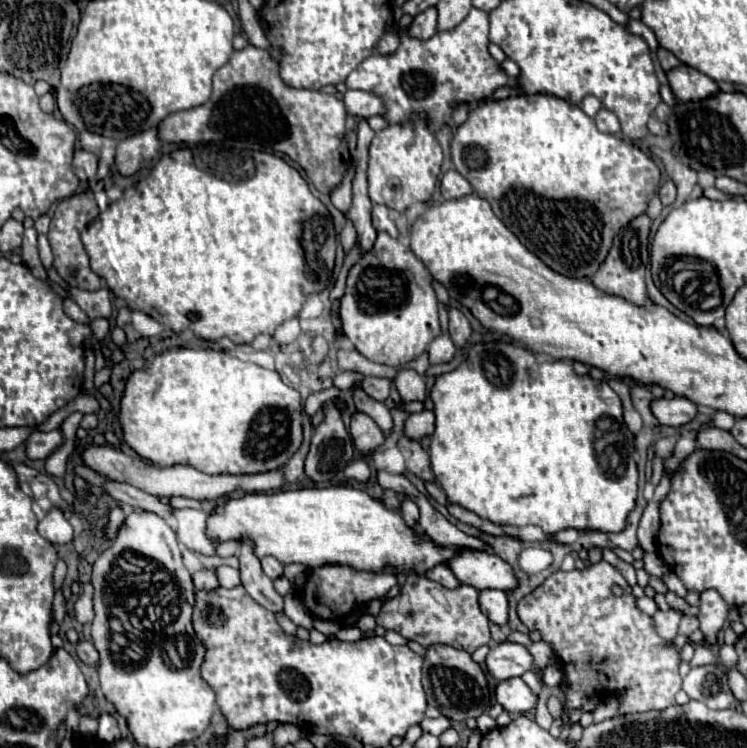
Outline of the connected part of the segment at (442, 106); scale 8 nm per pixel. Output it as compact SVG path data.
M472 7L458 27L436 33L428 41L402 35L402 43L394 53L374 55L362 61L362 65L358 65L346 79L348 89L378 93L386 101L388 123L414 121L410 113L422 113L422 109L426 109L426 113L442 113L442 117L434 117L434 129L440 129L450 119L450 113L446 113L450 101L480 101L486 93L508 83L508 75L488 53L489 15L476 10Z

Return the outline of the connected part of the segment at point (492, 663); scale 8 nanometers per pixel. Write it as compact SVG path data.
M504 641L492 645L486 657L486 669L498 681L520 677L524 671L532 669L532 655L524 645Z

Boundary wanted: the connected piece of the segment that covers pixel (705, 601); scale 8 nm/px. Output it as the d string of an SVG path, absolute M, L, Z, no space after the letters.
M706 589L700 593L698 619L700 619L700 629L702 629L708 645L716 643L718 631L728 621L728 613L730 613L730 605L720 597L720 593L716 589Z

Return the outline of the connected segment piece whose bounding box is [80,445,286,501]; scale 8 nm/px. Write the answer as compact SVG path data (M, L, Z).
M88 445L86 449L82 449L80 453L82 461L86 467L98 471L100 475L106 475L112 481L124 481L130 483L146 493L152 495L166 495L166 497L174 497L174 495L182 495L188 499L218 499L222 495L228 495L236 489L242 489L246 493L264 493L264 491L276 491L286 483L284 471L276 469L276 471L268 471L268 473L260 473L260 475L204 475L200 471L196 471L194 467L188 465L172 465L172 467L158 467L152 465L150 461L144 459L132 459L122 451L116 451L112 447L102 447L102 445Z

